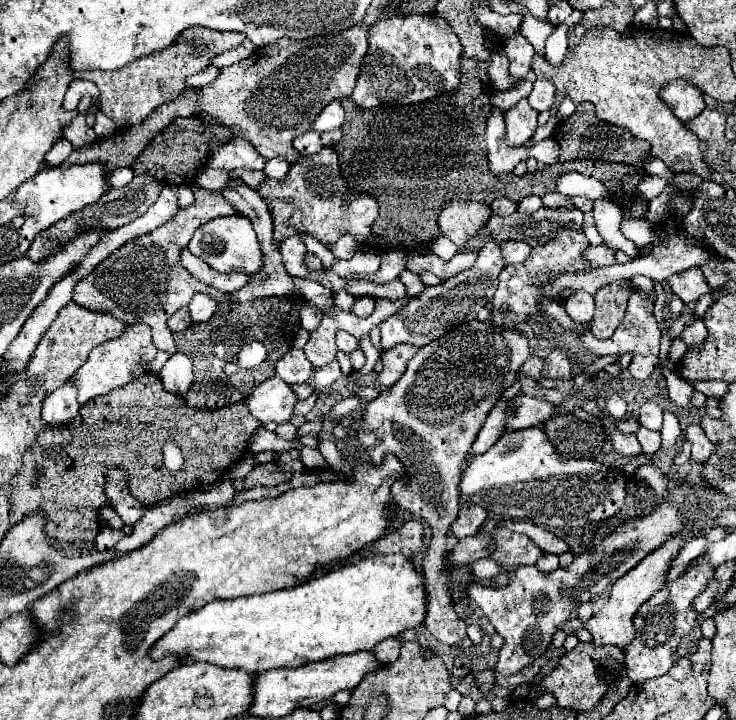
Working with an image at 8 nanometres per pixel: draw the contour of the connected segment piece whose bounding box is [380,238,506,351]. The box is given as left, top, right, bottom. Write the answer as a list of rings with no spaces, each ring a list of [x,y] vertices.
[[[486,238],[484,247],[478,253],[478,259],[474,261],[470,269],[442,281],[436,287],[426,287],[418,297],[410,299],[408,305],[402,307],[402,311],[396,311],[390,319],[380,323],[382,351],[388,351],[398,343],[424,347],[430,341],[440,339],[452,327],[458,327],[460,323],[476,319],[478,311],[492,301],[494,291],[498,287],[498,275],[504,267],[506,263],[504,263],[499,244],[494,239]]]

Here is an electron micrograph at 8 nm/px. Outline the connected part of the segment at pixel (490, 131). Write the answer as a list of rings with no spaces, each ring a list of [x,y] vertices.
[[[492,109],[486,127],[486,149],[488,149],[488,165],[490,171],[496,175],[512,173],[518,161],[528,159],[528,151],[524,147],[508,147],[504,141],[506,127],[504,127],[504,111]]]

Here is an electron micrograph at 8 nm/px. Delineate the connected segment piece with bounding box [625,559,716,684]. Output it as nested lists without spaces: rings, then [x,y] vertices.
[[[708,559],[700,563],[700,567],[692,567],[688,575],[684,571],[674,581],[666,581],[660,591],[656,591],[636,613],[634,627],[636,635],[632,643],[625,649],[625,667],[627,676],[632,683],[642,683],[648,679],[655,679],[662,675],[668,675],[668,669],[674,665],[670,655],[679,651],[688,657],[688,643],[694,643],[701,638],[700,626],[696,622],[698,611],[694,611],[692,603],[694,599],[706,589],[708,581],[716,573],[716,567],[708,567]]]

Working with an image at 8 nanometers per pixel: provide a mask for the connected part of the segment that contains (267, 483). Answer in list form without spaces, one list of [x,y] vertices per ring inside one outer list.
[[[274,463],[268,465],[260,465],[258,469],[250,471],[246,475],[246,489],[252,489],[256,485],[264,485],[264,487],[276,487],[278,483],[286,483],[292,475],[280,471]]]

